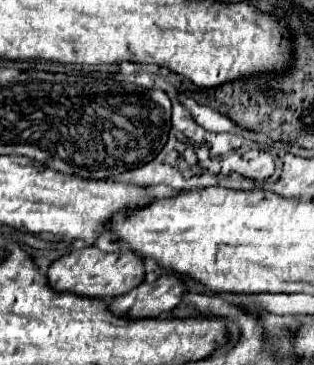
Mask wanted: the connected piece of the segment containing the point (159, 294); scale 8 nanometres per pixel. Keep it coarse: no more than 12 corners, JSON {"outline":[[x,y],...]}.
{"outline":[[160,276],[110,302],[130,318],[170,314],[186,292],[176,276]]}

